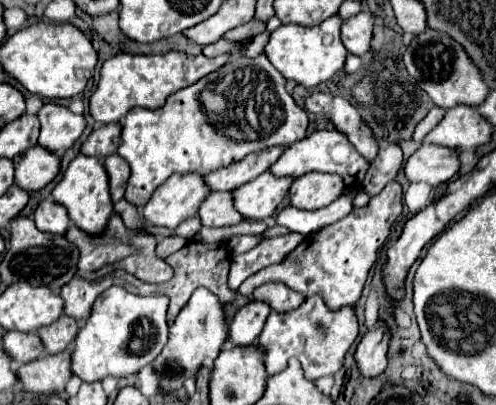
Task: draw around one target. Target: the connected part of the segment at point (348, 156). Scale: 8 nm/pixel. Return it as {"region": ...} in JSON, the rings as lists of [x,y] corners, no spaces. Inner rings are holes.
{"region":[[[315,130],[311,136],[291,144],[281,158],[269,168],[269,172],[277,178],[283,176],[291,176],[291,178],[299,178],[303,174],[309,172],[335,172],[343,178],[345,186],[349,188],[359,188],[361,180],[367,172],[369,164],[365,162],[365,158],[361,158],[361,154],[353,148],[353,144],[349,144],[349,138],[343,132],[337,130]]]}

